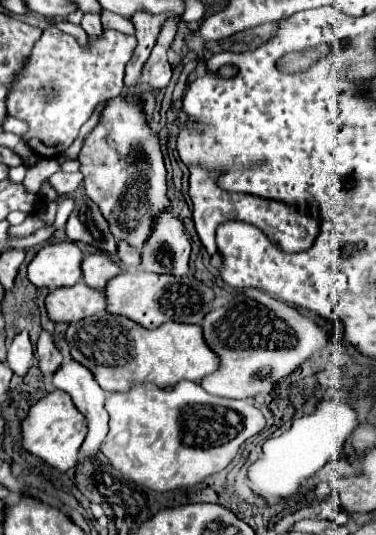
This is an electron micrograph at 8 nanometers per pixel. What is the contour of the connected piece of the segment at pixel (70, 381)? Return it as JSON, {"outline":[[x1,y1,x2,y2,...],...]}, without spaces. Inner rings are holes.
{"outline":[[65,360,53,374,53,386,67,392,75,406,89,420,89,434,81,446,83,456,93,456,99,452,103,438,107,436,109,414,105,410,105,390,99,388,93,374,75,360]]}

